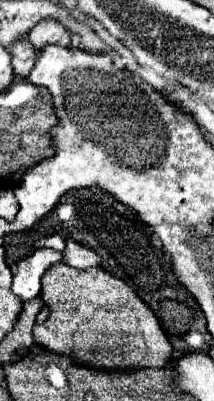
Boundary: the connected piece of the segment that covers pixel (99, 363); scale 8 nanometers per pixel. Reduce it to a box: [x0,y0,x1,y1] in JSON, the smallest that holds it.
[33,263,171,371]

